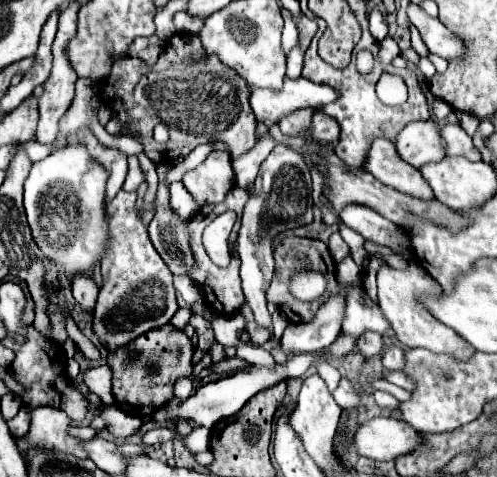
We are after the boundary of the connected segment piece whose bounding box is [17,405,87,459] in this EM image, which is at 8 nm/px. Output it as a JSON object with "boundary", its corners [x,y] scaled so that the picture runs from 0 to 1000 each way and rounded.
{"boundary":[[[82,849],[62,857],[62,899],[50,925],[34,925],[42,954],[58,933],[74,933],[87,941],[115,941],[131,950],[147,950],[155,962],[175,962],[175,945],[167,941],[167,920],[139,912],[143,878],[131,862],[107,857],[99,849]]]}

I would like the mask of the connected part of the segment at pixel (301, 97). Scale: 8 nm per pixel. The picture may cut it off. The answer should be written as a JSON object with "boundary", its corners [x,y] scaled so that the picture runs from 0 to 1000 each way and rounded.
{"boundary":[[[573,161],[569,187],[521,187],[501,182],[501,216],[521,254],[529,254],[537,266],[549,258],[561,258],[561,249],[577,237],[590,237],[598,229],[614,224],[638,224],[654,220],[662,212],[678,208],[674,187],[662,187],[658,178],[638,178],[614,161]]]}

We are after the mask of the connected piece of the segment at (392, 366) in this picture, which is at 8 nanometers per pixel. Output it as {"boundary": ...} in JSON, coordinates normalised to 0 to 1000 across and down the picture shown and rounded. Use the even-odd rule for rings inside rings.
{"boundary":[[[799,723],[783,727],[783,732],[771,740],[771,765],[775,765],[775,774],[783,774],[783,778],[807,778],[807,765],[815,765],[811,732],[799,727]]]}

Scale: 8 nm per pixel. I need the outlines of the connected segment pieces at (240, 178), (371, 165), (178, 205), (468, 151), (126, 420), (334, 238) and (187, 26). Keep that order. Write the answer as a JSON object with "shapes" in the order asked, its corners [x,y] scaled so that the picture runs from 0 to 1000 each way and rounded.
{"shapes":[[[[533,283],[517,296],[517,304],[501,321],[493,321],[493,329],[481,329],[477,338],[469,338],[477,390],[495,396],[503,384],[513,379],[525,342],[553,312],[553,304],[557,304],[557,296],[545,283]]],[[[751,291],[730,354],[799,400],[827,405],[843,417],[871,417],[871,400],[863,396],[859,379],[835,350],[807,338],[795,317],[795,304],[783,291]]],[[[364,379],[340,388],[340,409],[344,409],[344,438],[370,463],[386,457],[402,438]]],[[[899,258],[899,262],[883,266],[883,283],[891,291],[895,325],[932,325],[944,338],[964,338],[968,333],[968,325],[956,312],[948,287],[936,279],[936,270],[924,258],[915,258],[915,262]]],[[[203,849],[199,866],[203,866],[203,874],[211,874],[215,899],[223,908],[231,908],[235,916],[260,916],[260,912],[276,908],[288,887],[280,874],[260,874],[256,866],[247,866],[235,849],[223,849],[223,853]]],[[[674,484],[666,497],[662,497],[662,526],[670,535],[670,543],[682,551],[694,535],[702,535],[702,518],[698,509],[690,505],[690,497],[682,493],[682,484]]],[[[360,23],[360,27],[352,27],[352,36],[348,36],[348,52],[352,52],[352,61],[356,61],[360,69],[396,69],[396,65],[404,61],[408,44],[404,44],[404,40],[388,40],[388,36],[380,36],[376,27]]]]}

